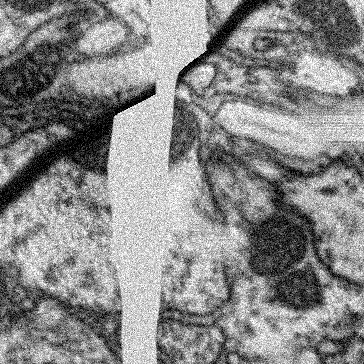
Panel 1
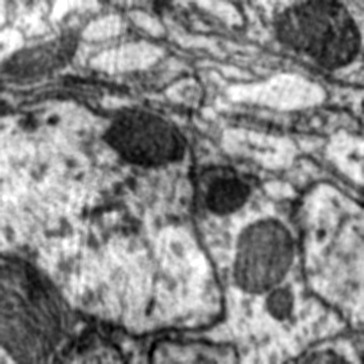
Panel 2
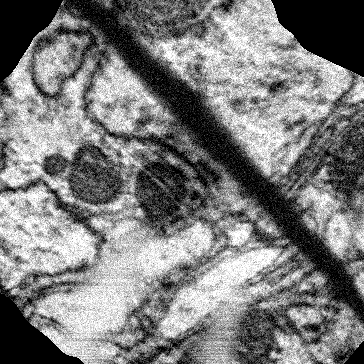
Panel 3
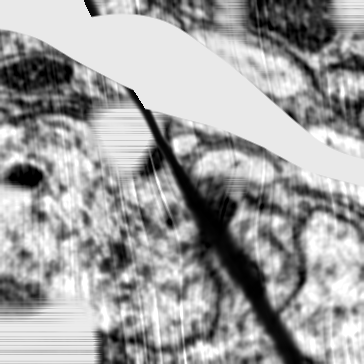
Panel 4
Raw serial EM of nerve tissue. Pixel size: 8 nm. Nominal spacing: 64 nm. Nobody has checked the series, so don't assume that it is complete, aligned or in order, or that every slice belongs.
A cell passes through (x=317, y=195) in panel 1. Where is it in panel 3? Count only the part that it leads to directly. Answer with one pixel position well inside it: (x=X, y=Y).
(x=17, y=226)

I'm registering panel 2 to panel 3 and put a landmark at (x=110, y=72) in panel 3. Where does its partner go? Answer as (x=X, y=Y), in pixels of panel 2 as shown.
(x=171, y=315)

